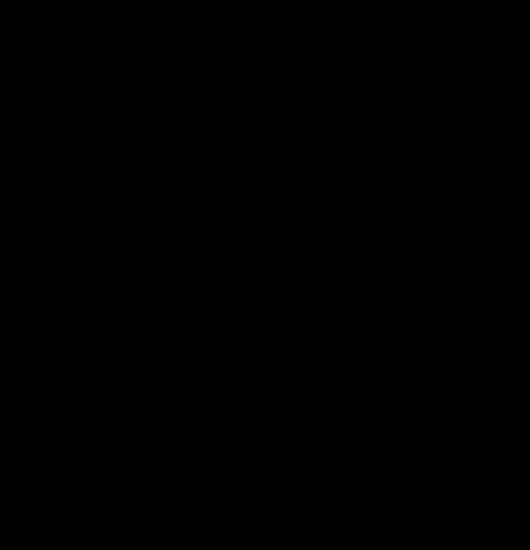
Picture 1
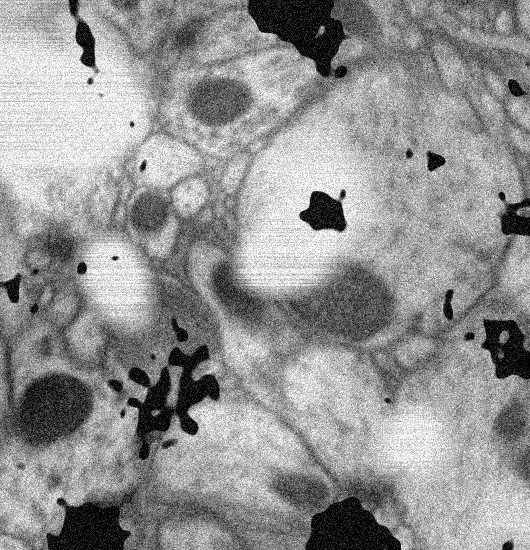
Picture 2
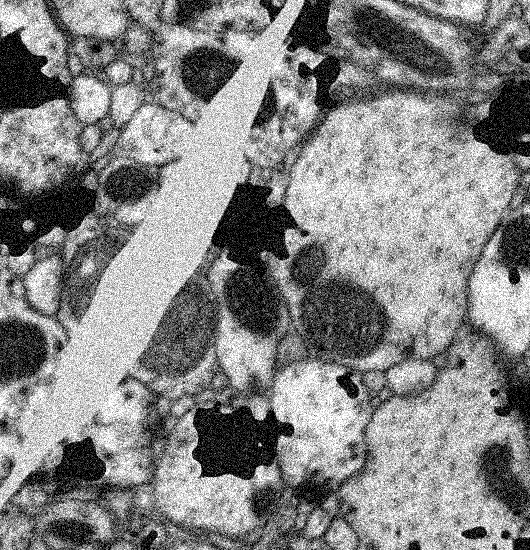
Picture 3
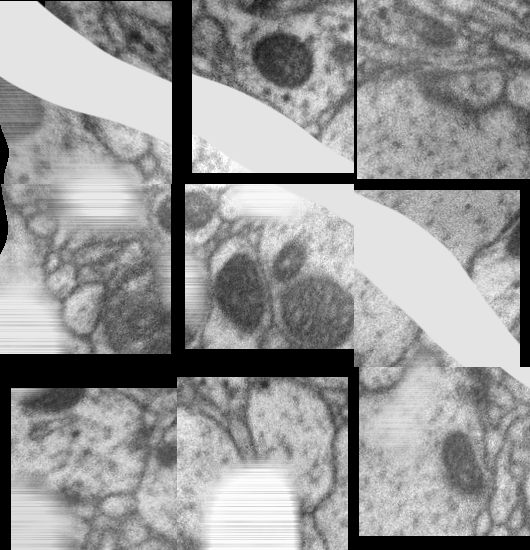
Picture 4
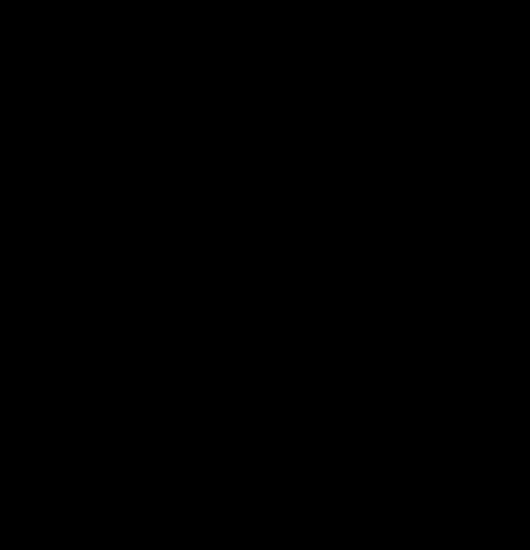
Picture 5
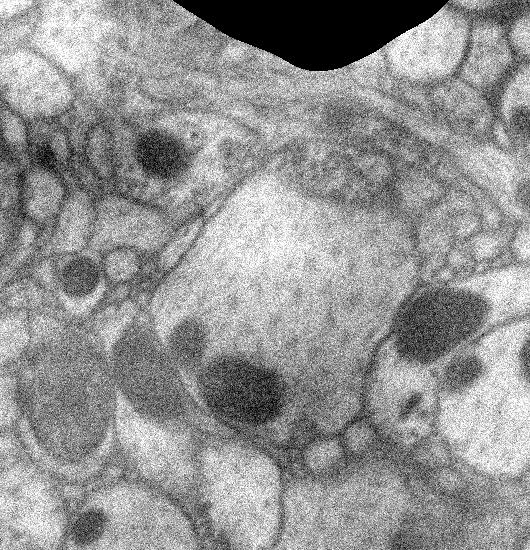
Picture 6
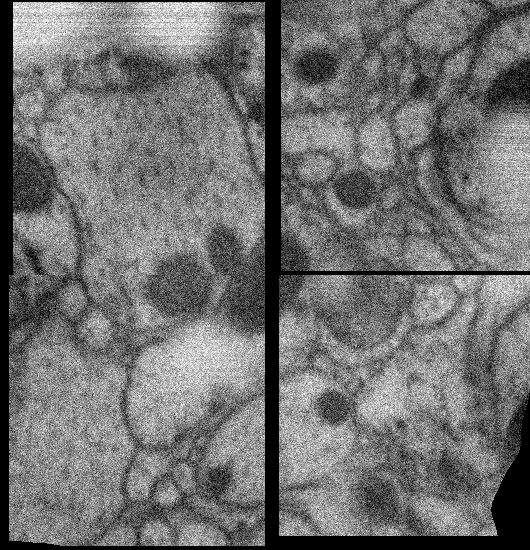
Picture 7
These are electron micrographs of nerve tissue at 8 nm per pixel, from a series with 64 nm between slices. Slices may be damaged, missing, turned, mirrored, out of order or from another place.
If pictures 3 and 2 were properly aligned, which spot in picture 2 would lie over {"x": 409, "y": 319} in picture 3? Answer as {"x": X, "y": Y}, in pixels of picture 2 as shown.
{"x": 415, "y": 299}

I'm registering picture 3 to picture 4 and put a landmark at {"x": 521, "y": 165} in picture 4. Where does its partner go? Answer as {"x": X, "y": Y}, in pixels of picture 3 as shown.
{"x": 493, "y": 186}

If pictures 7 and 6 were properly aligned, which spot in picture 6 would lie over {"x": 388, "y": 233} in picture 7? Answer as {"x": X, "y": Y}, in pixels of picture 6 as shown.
{"x": 44, "y": 313}

